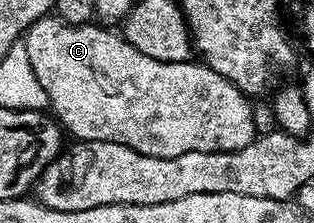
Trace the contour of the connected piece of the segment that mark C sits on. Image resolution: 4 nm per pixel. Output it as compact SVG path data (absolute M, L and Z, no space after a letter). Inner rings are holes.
M48 16L37 19L37 21L28 28L25 35L29 61L32 64L34 75L37 76L38 83L41 84L45 90L45 94L48 96L50 113L54 115L60 127L62 127L70 137L72 134L72 139L81 142L112 142L113 144L125 144L145 156L157 156L158 158L185 156L185 152L233 152L234 150L245 148L250 142L255 141L257 135L253 126L252 103L249 101L248 95L241 93L229 80L225 80L225 76L213 72L199 60L192 60L190 62L162 62L161 60L153 60L153 56L145 56L145 52L137 52L137 48L133 48L133 44L125 41L122 33L115 31L114 34L111 30L114 29L104 28L99 24L71 26L67 22L62 22L57 16Z

